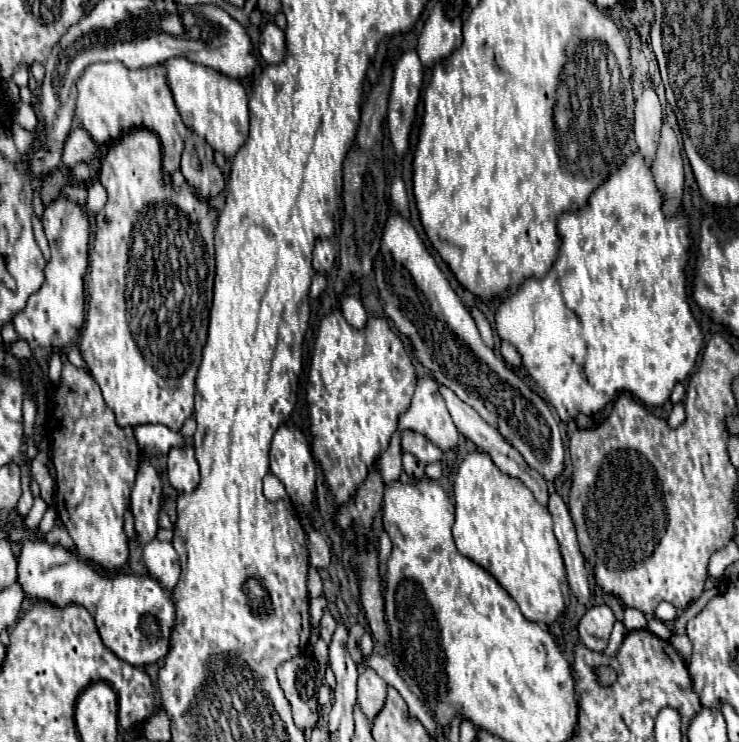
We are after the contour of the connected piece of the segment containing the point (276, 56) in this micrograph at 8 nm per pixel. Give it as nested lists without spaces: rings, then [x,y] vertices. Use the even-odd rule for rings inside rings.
[[[272,21],[262,29],[260,41],[258,41],[258,51],[264,57],[266,63],[280,63],[286,57],[286,41],[284,41],[284,31]]]

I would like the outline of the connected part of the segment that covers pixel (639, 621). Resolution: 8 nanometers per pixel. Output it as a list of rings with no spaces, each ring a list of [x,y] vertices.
[[[626,608],[624,612],[623,624],[627,631],[645,629],[647,627],[647,620],[645,615],[634,608]]]

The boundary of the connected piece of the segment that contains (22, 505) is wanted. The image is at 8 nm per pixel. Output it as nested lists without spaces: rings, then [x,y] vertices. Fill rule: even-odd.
[[[22,463],[20,469],[22,469],[22,497],[18,501],[16,511],[20,515],[28,515],[28,511],[32,509],[32,503],[34,503],[34,497],[32,497],[32,491],[30,491],[30,467],[28,463]]]

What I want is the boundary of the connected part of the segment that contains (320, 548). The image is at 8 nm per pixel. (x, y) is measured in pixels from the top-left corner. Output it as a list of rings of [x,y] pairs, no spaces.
[[[312,529],[312,533],[308,533],[308,553],[310,553],[310,565],[314,565],[316,569],[322,569],[322,567],[330,565],[328,543],[314,529]]]

